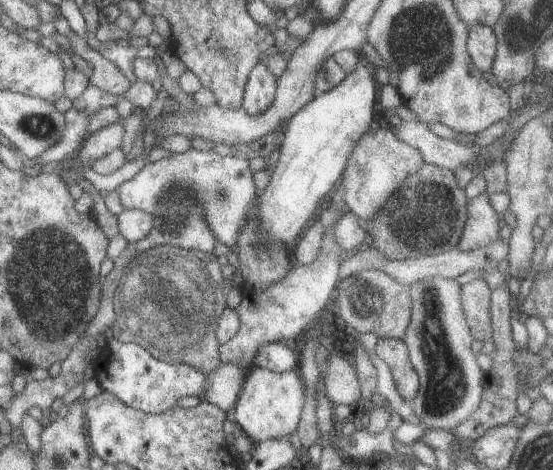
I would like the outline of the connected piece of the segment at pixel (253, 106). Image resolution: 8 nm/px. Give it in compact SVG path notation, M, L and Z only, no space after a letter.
M259 60L247 75L240 107L248 116L261 114L273 100L275 84L276 78Z

